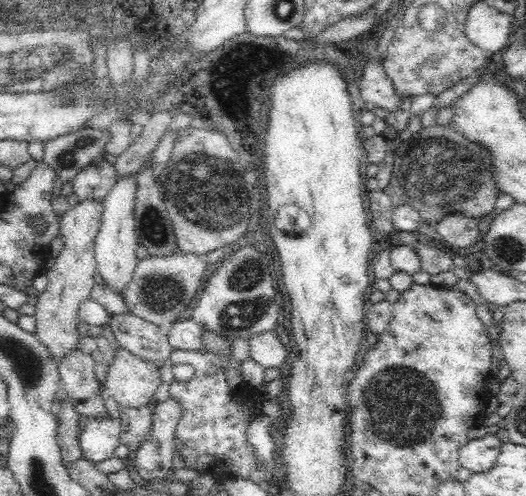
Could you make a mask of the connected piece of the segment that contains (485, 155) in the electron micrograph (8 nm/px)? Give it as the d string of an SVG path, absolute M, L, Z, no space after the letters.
M435 123L423 127L415 136L402 140L396 150L397 158L389 186L384 188L384 193L391 197L393 205L411 205L420 212L423 222L429 227L435 227L445 216L455 216L462 213L467 217L483 218L494 212L497 198L502 195L497 187L497 179L493 178L493 155L489 154L487 147L474 143L463 133L453 129L453 123L446 125Z

